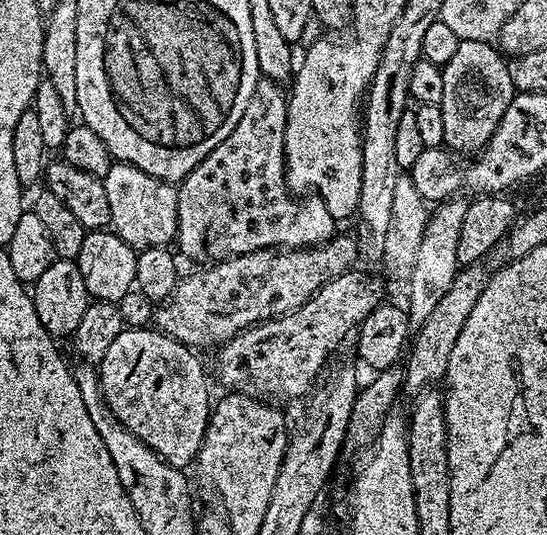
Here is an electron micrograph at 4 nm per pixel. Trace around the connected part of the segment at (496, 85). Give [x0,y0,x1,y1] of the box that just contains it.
[439,39,516,155]

